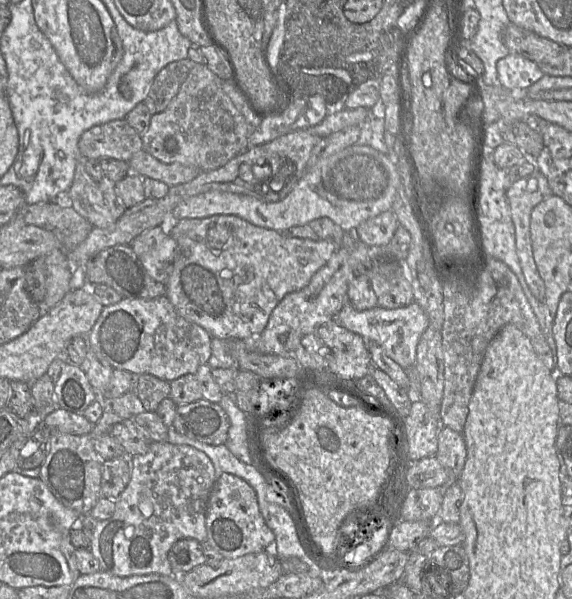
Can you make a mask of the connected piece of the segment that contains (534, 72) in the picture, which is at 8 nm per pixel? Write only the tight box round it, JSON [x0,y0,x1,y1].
[496,52,544,91]

